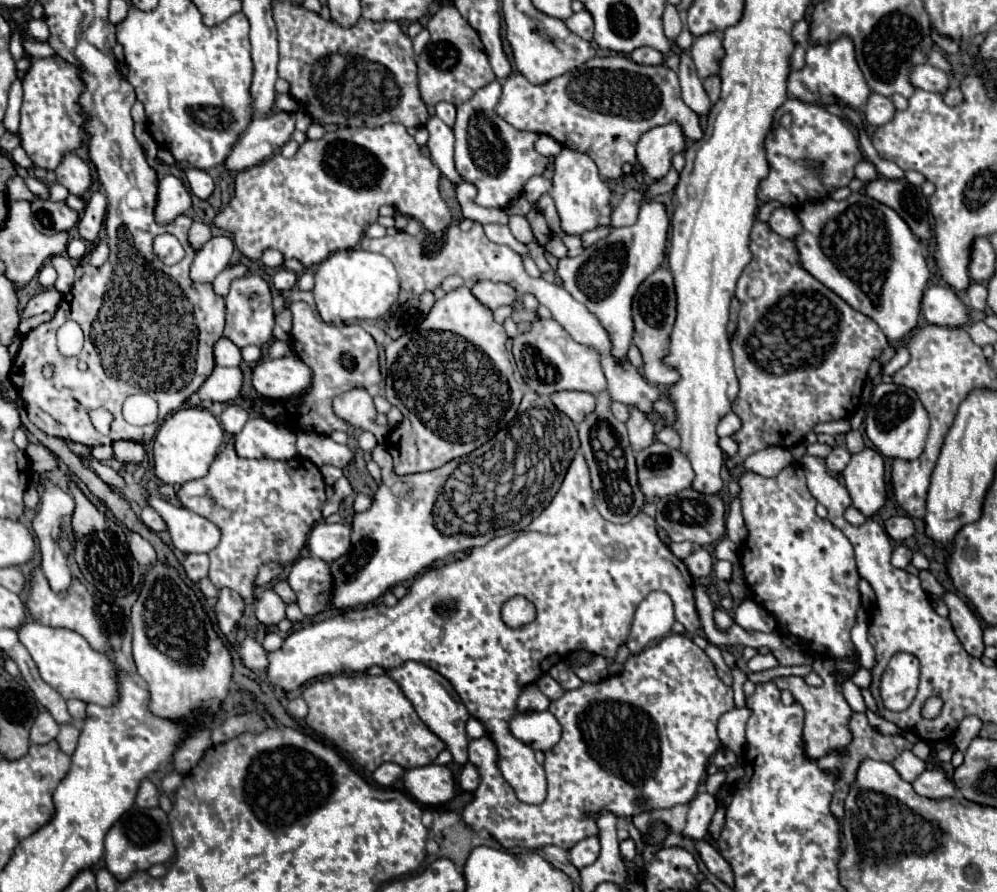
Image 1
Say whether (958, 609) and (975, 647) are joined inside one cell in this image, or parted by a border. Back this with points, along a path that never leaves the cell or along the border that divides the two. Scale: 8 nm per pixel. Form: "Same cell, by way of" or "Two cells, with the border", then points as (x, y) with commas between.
Same cell, by way of (972, 628)

